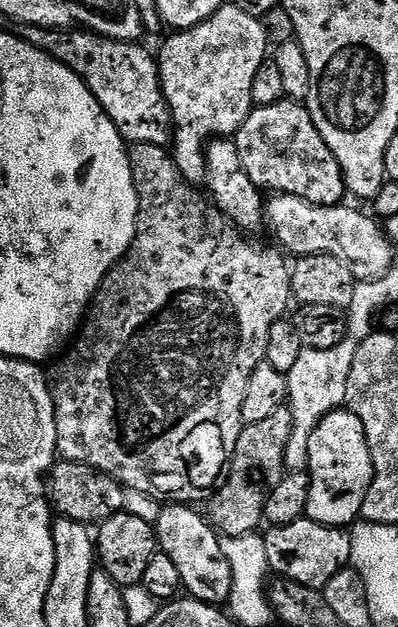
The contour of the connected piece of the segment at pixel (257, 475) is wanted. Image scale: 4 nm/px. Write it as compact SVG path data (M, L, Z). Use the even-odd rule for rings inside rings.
M274 414L266 421L247 424L234 440L226 474L207 504L206 515L217 535L226 539L250 535L259 528L256 526L264 523L264 506L268 495L286 474L284 451L292 435L289 420L280 418L279 414Z

